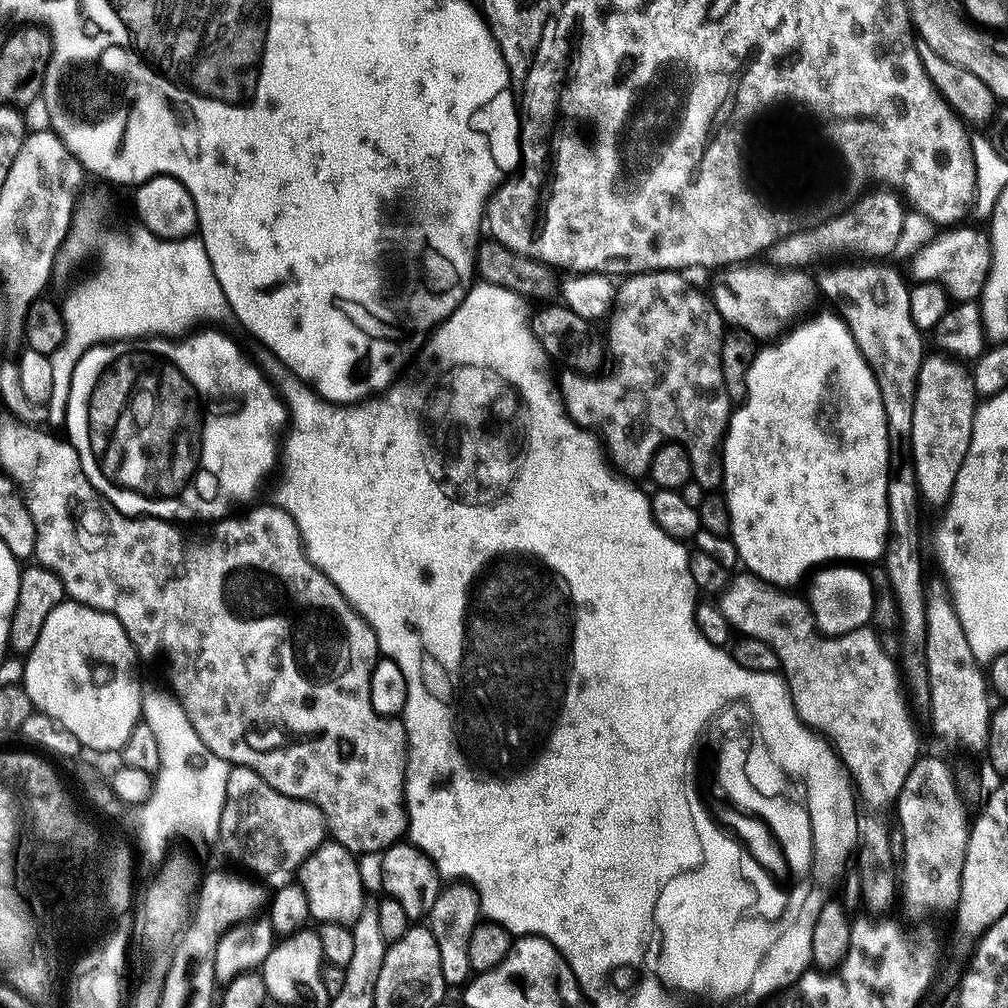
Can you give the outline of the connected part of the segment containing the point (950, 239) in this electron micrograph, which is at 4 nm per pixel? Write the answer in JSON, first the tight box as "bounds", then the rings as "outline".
{"bounds":[911,226,992,302],"outline":[[[964,226],[941,231],[944,232],[941,236],[926,241],[913,254],[911,279],[916,282],[935,280],[951,290],[957,301],[972,302],[983,293],[988,271],[992,269],[992,241],[987,231],[960,227]]]}

